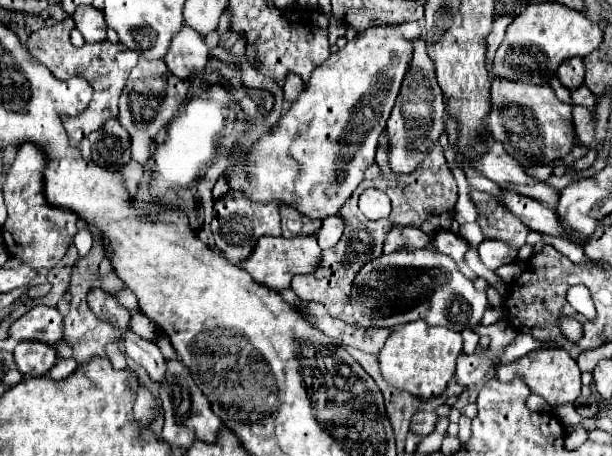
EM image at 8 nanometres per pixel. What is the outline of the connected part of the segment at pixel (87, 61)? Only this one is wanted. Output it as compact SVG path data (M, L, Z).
M67 17L53 27L43 27L39 31L33 31L31 37L29 37L27 49L37 61L47 65L55 77L59 77L59 79L83 77L95 89L95 97L91 99L91 105L79 117L63 121L71 141L79 145L89 133L97 131L107 119L117 117L117 101L121 97L121 91L127 83L131 69L137 65L139 55L135 55L123 43L111 43L107 39L99 41L99 43L85 43L83 47L73 47L71 41L69 41L71 29L73 29L73 19Z

